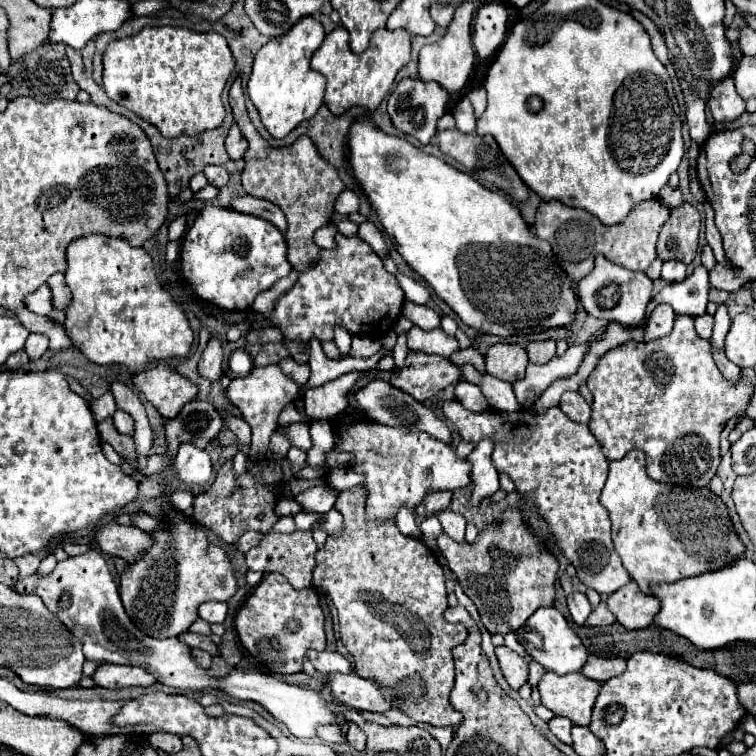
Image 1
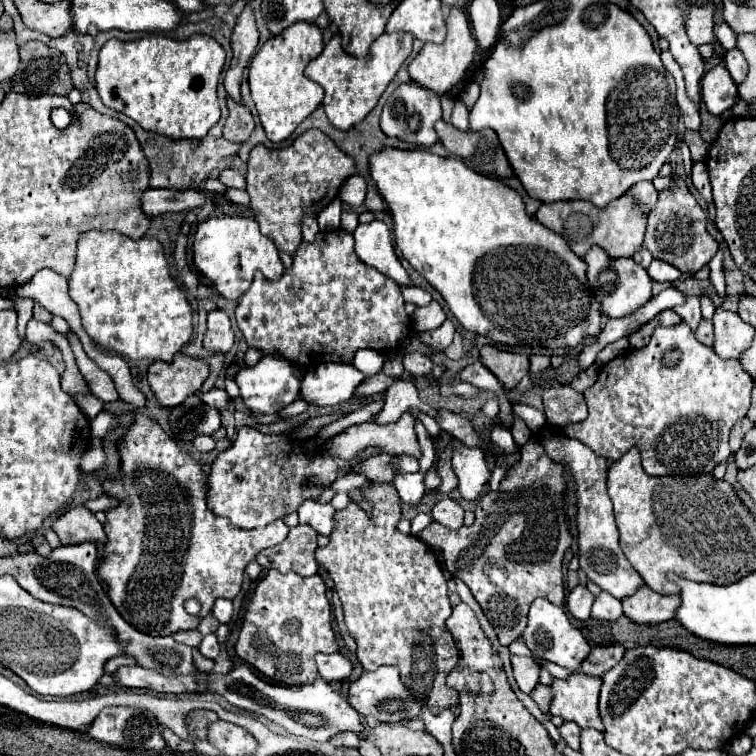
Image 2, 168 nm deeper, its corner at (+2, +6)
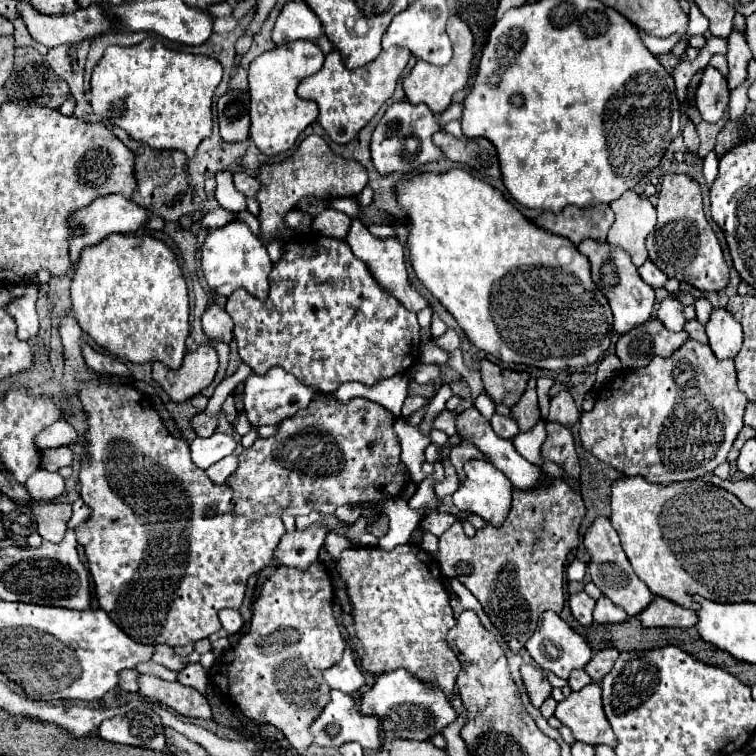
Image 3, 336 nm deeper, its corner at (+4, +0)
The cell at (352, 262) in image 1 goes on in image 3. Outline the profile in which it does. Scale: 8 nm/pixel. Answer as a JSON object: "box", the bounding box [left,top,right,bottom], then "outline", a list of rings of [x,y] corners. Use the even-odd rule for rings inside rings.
{"box":[226,231,420,393],"outline":[[[306,231],[306,233],[296,233],[292,235],[286,243],[284,243],[284,253],[280,257],[278,263],[274,263],[274,269],[270,271],[268,275],[268,281],[270,281],[270,291],[268,291],[268,299],[266,303],[262,305],[260,299],[252,297],[246,289],[236,289],[236,293],[232,293],[226,301],[226,311],[230,313],[230,317],[234,319],[234,339],[238,343],[238,353],[240,353],[240,359],[252,367],[252,371],[256,375],[266,375],[268,369],[272,367],[282,367],[286,369],[288,373],[292,373],[300,383],[304,383],[306,387],[310,387],[314,393],[332,393],[338,389],[338,385],[346,383],[346,381],[358,381],[358,383],[364,383],[364,385],[376,385],[380,379],[388,379],[388,377],[394,377],[402,371],[408,371],[412,365],[418,363],[418,345],[420,345],[420,325],[418,325],[418,319],[416,319],[416,313],[408,311],[396,297],[392,297],[392,293],[388,293],[386,289],[382,289],[378,285],[378,281],[372,277],[368,265],[364,261],[360,261],[358,257],[354,257],[352,249],[348,247],[346,241],[340,241],[340,239],[332,239],[332,237],[324,237],[316,231]]]}

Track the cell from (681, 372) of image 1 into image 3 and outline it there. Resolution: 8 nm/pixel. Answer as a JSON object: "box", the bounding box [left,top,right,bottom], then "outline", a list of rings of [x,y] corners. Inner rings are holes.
{"box":[580,339,748,483],"outline":[[[690,339],[672,357],[652,357],[644,369],[616,377],[616,381],[598,395],[596,407],[590,413],[582,413],[580,439],[586,451],[594,453],[600,461],[612,465],[628,477],[640,475],[650,483],[696,479],[712,473],[720,463],[726,461],[736,435],[744,427],[742,415],[746,405],[748,399],[736,385],[734,361],[718,361],[710,345]]]}

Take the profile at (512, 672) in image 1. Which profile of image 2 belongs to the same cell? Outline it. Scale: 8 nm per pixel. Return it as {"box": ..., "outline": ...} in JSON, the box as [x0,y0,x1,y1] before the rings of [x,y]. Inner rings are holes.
{"box":[510,655,540,693],"outline":[[[512,655],[510,661],[512,661],[512,671],[518,687],[524,693],[530,693],[538,683],[538,673],[540,673],[538,663],[532,657],[518,657],[518,655]]]}

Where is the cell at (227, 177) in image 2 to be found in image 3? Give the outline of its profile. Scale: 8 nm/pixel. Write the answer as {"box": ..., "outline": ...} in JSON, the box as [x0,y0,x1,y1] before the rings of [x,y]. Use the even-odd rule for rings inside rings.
{"box":[234,171,260,197],"outline":[[[246,171],[234,173],[234,181],[236,181],[236,189],[240,189],[246,197],[256,197],[256,193],[260,191],[260,181]]]}

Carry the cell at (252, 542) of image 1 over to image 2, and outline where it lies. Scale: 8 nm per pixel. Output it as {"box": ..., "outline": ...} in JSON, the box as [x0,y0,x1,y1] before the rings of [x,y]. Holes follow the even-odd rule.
{"box":[100,417,286,635],"outline":[[[136,417],[136,423],[128,429],[122,443],[122,477],[120,481],[104,483],[108,495],[118,497],[122,503],[108,511],[104,531],[108,543],[104,549],[104,563],[100,563],[100,577],[108,583],[108,593],[118,613],[138,631],[146,635],[174,635],[176,631],[196,629],[200,619],[210,613],[214,599],[234,599],[242,587],[242,571],[254,561],[254,555],[262,549],[282,543],[286,537],[286,523],[282,519],[268,523],[262,529],[238,529],[230,527],[228,519],[214,515],[204,501],[206,479],[200,473],[200,463],[180,449],[158,423],[148,417]],[[188,599],[200,603],[200,613],[190,615],[184,609]]]}

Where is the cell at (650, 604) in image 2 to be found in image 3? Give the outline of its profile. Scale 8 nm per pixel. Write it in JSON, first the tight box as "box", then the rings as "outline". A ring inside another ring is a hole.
{"box":[638,597,698,627],"outline":[[[654,597],[652,605],[638,615],[644,627],[694,627],[698,615],[690,609],[684,609],[664,597]]]}

